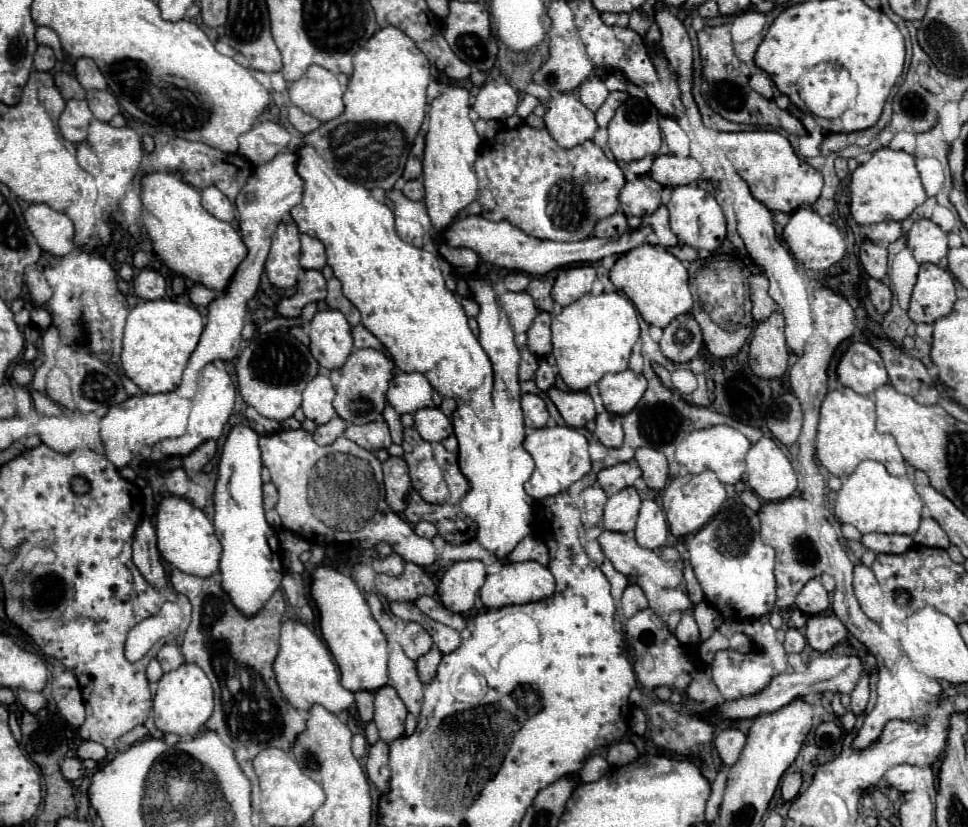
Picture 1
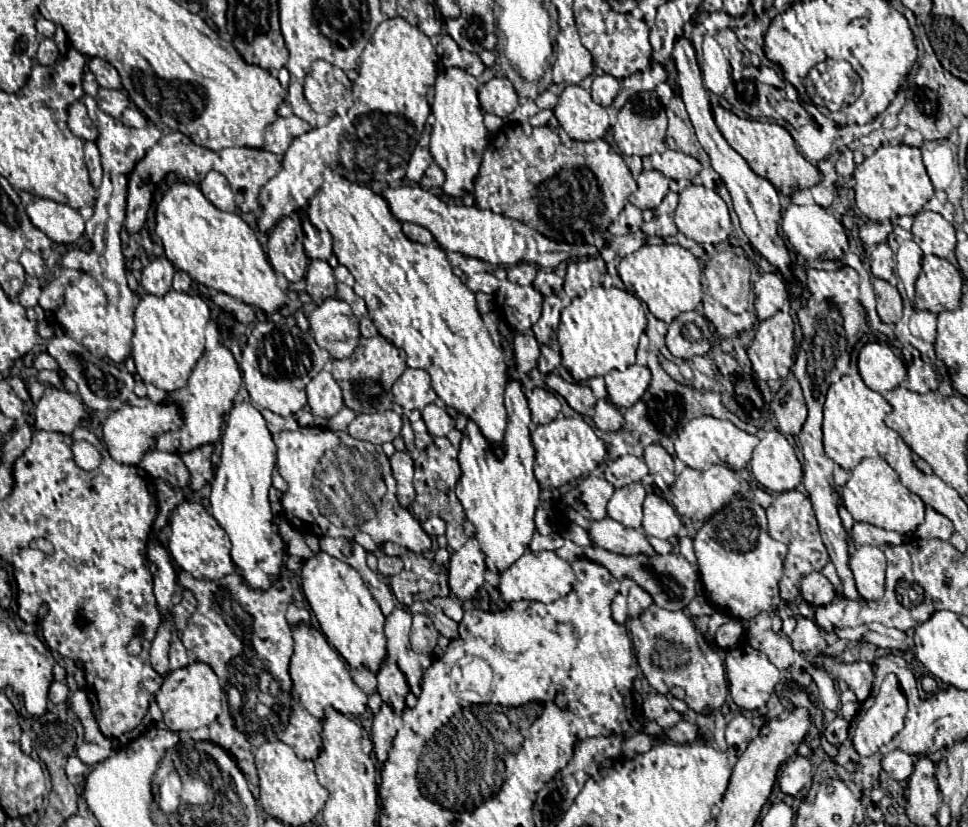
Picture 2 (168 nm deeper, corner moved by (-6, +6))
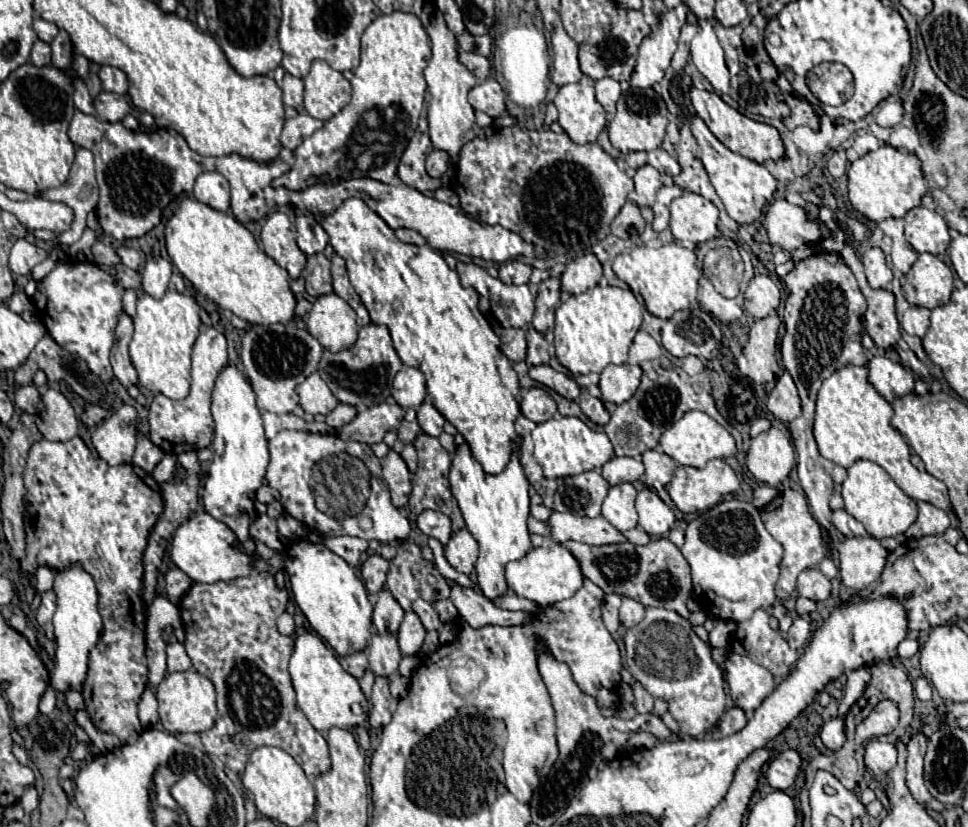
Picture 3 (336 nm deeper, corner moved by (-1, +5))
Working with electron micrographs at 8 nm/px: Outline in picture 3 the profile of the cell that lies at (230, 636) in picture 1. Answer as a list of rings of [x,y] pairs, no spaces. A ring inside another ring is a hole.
[[[253,572],[247,578],[235,578],[215,584],[193,584],[191,590],[179,602],[181,618],[185,624],[185,650],[193,662],[193,668],[209,678],[217,690],[219,718],[215,726],[200,734],[205,752],[217,756],[227,768],[241,774],[249,754],[259,746],[277,746],[291,754],[305,770],[309,780],[329,772],[329,748],[321,732],[317,732],[305,714],[297,708],[295,690],[287,672],[287,662],[293,654],[293,638],[279,634],[275,620],[285,612],[289,602],[287,590],[279,590],[271,572]]]

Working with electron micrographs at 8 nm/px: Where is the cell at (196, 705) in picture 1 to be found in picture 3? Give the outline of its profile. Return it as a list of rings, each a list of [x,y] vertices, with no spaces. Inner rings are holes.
[[[189,670],[185,674],[169,674],[157,686],[159,700],[159,718],[167,732],[205,732],[215,724],[217,708],[215,708],[215,688],[209,678],[201,676],[197,670]]]

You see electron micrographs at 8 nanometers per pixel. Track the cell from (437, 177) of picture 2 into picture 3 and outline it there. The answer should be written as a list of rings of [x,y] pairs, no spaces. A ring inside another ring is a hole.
[[[433,150],[427,158],[427,172],[433,178],[441,178],[447,170],[449,170],[449,154],[445,154],[443,150]]]

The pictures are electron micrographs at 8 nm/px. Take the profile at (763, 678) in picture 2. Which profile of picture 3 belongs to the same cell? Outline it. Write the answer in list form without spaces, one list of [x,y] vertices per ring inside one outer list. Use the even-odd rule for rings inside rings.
[[[729,654],[725,660],[725,680],[733,702],[747,714],[753,714],[761,702],[773,692],[773,674],[755,664],[749,656]]]

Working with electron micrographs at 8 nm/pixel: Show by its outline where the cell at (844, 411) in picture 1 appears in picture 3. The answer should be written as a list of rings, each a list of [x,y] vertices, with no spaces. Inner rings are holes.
[[[849,364],[835,370],[821,384],[817,392],[817,410],[813,426],[813,434],[821,456],[843,468],[849,468],[857,460],[877,462],[909,498],[917,502],[931,502],[941,510],[949,510],[951,504],[947,496],[947,486],[931,474],[919,472],[909,462],[909,446],[905,438],[891,426],[893,408],[885,398],[881,398],[881,394],[877,394],[867,374],[867,368]]]

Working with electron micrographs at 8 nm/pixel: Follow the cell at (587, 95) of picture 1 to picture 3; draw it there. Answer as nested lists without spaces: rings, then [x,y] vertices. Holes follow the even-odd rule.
[[[603,78],[595,82],[595,92],[599,104],[609,112],[615,114],[616,104],[621,96],[622,90],[619,82],[613,82],[611,78]]]

